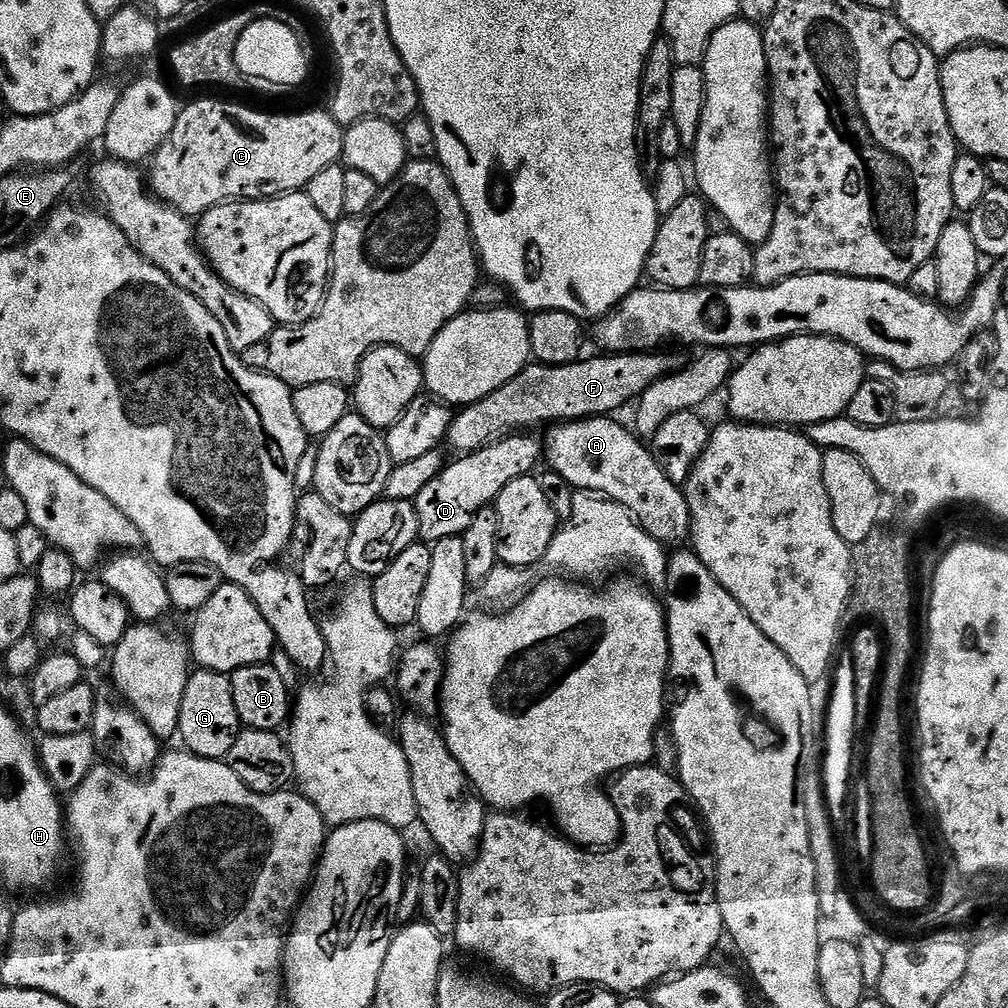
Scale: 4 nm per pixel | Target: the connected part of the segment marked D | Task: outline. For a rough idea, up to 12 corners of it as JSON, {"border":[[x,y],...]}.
{"border":[[513,434],[445,463],[415,500],[419,539],[463,536],[542,444]]}

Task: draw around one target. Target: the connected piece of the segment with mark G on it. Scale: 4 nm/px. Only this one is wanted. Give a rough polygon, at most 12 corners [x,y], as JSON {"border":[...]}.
{"border":[[193,671],[178,736],[224,760],[241,731],[229,677]]}

